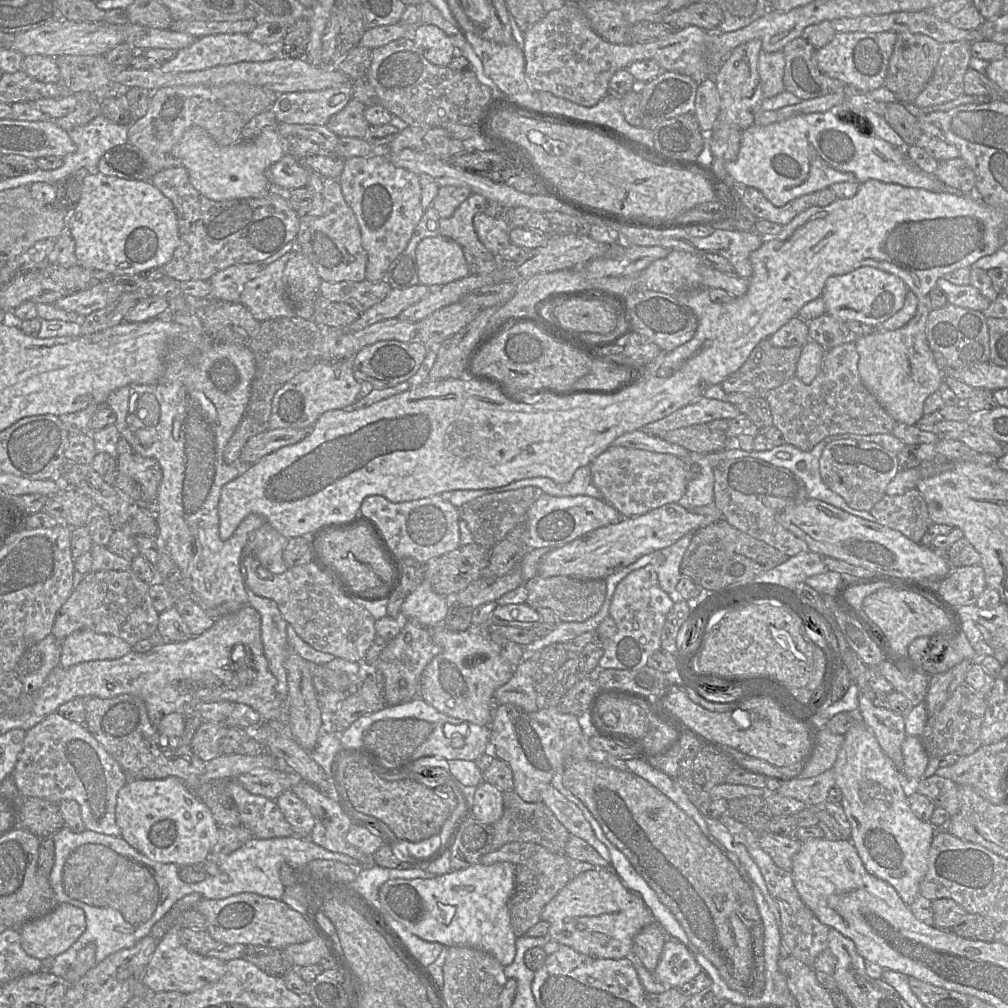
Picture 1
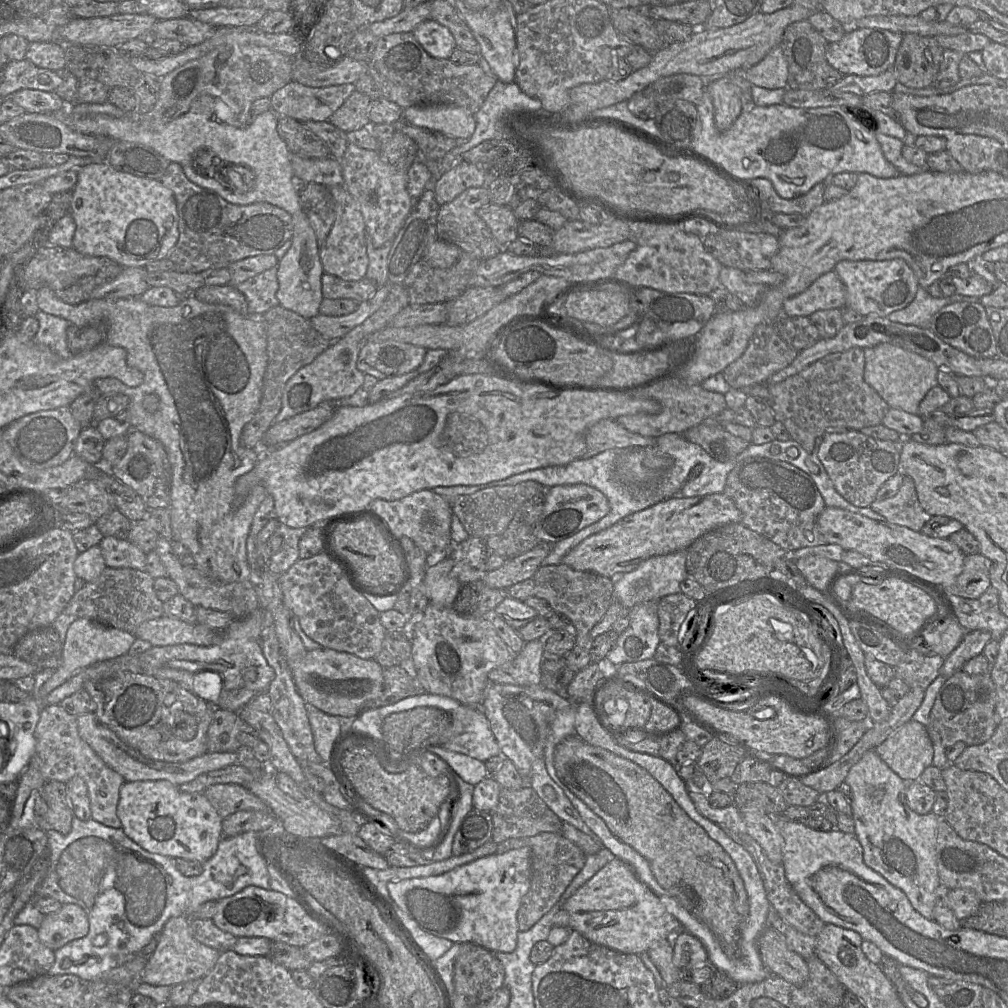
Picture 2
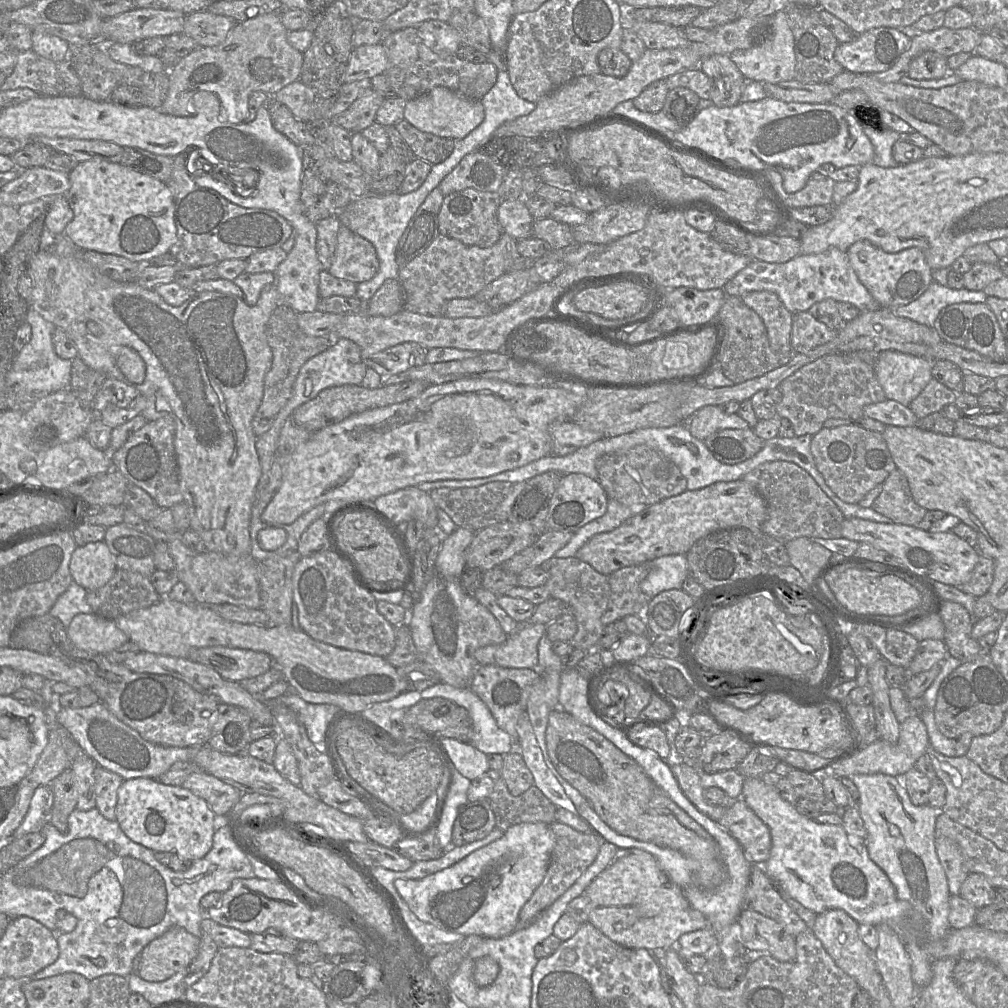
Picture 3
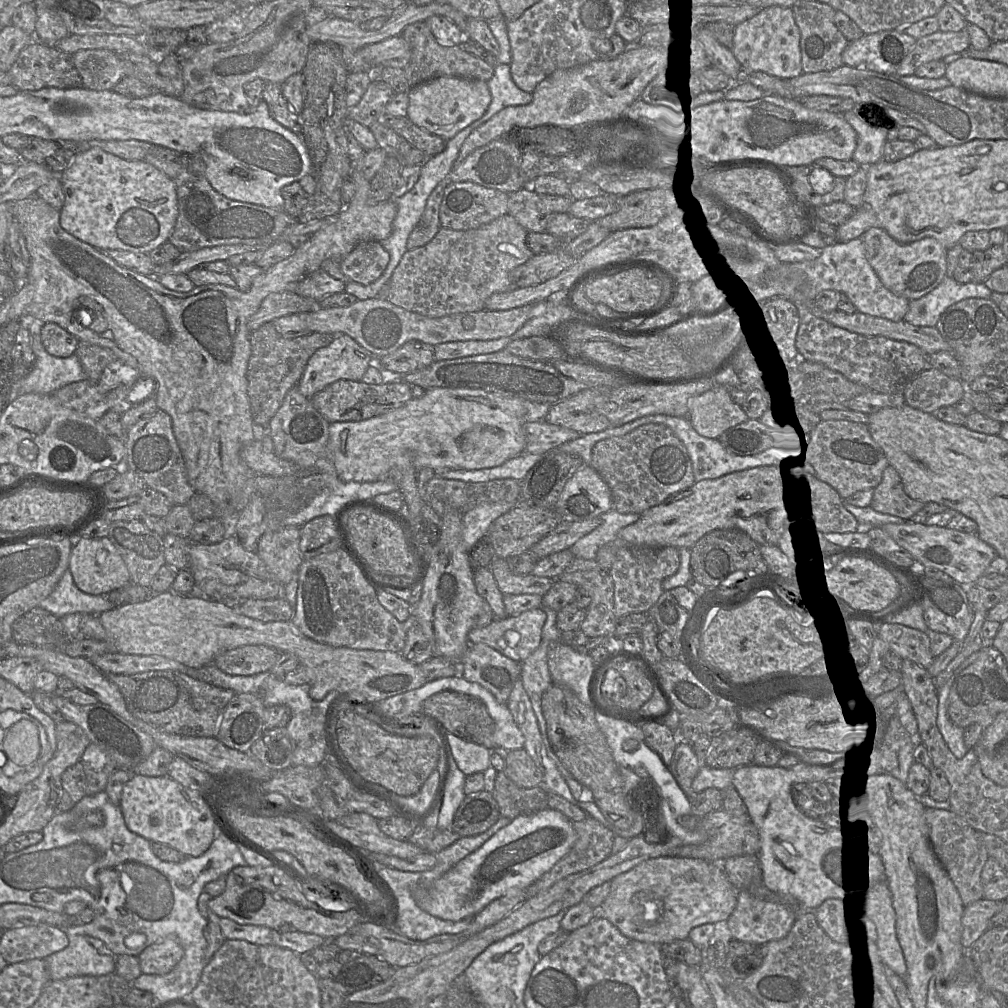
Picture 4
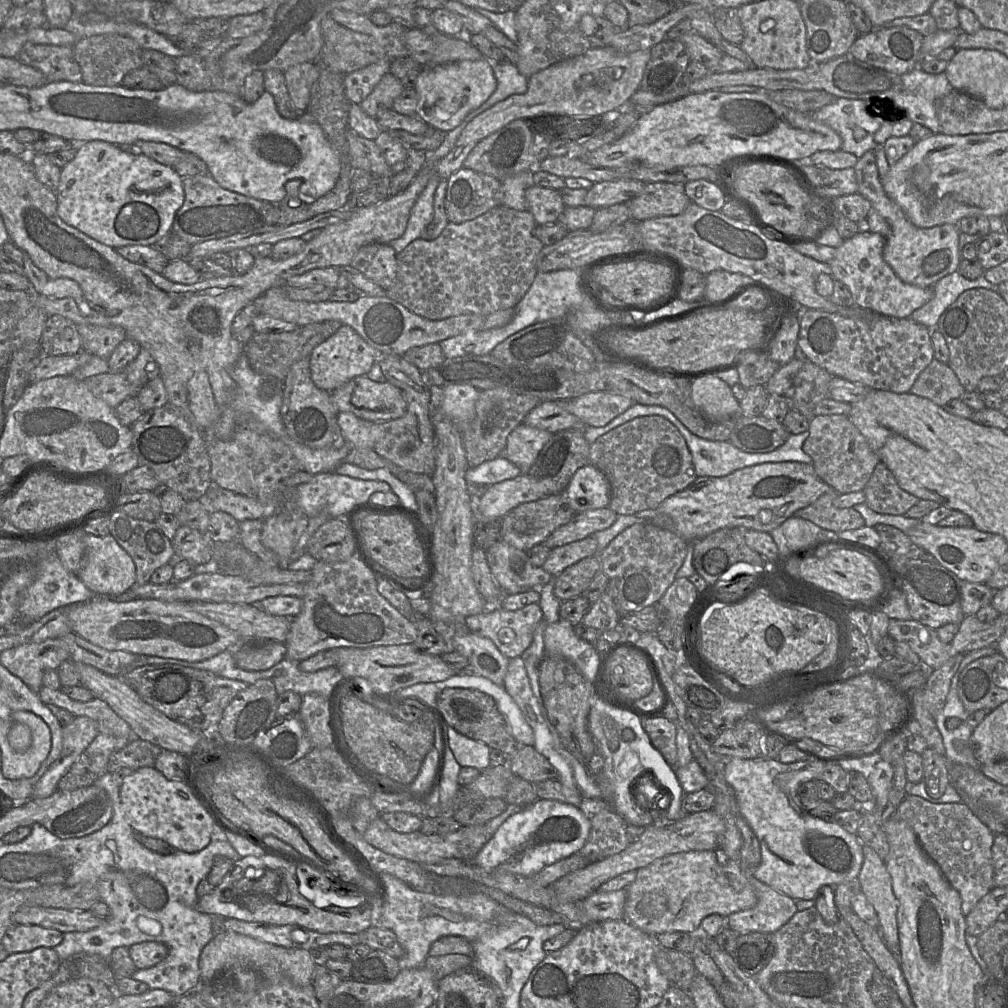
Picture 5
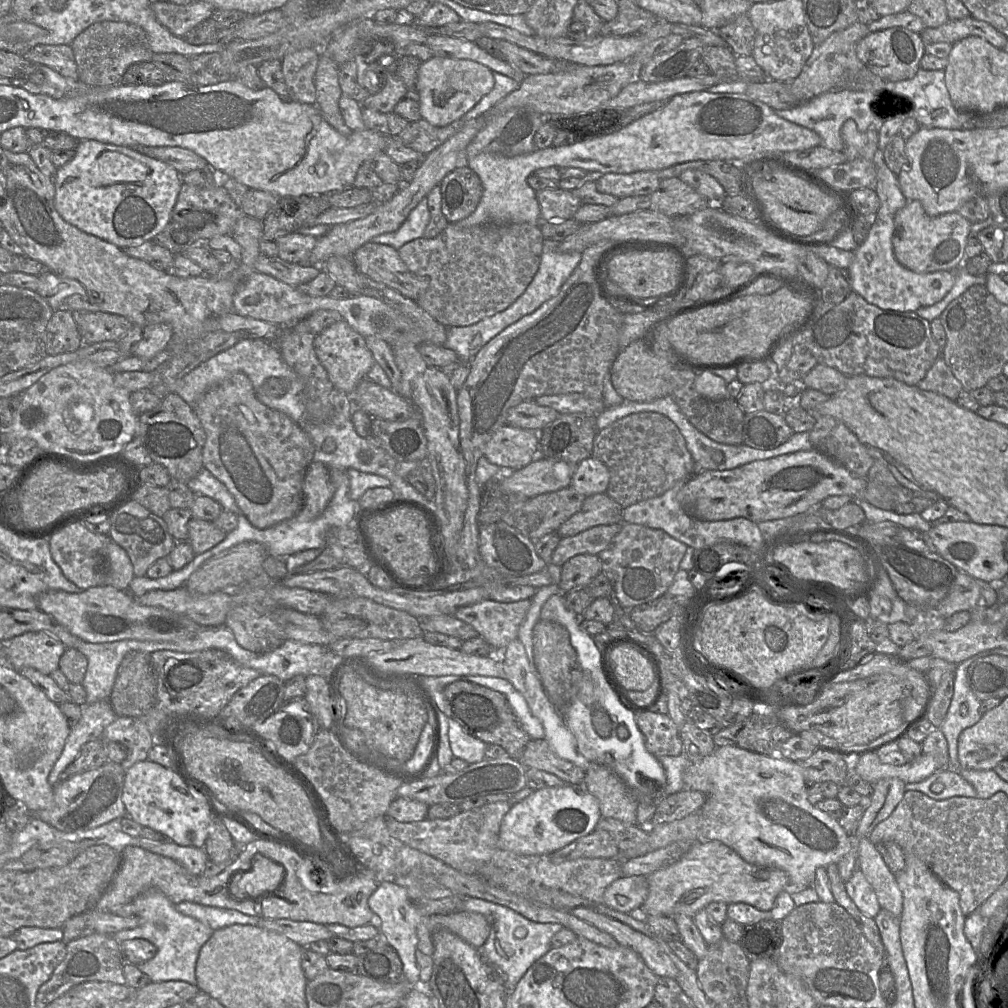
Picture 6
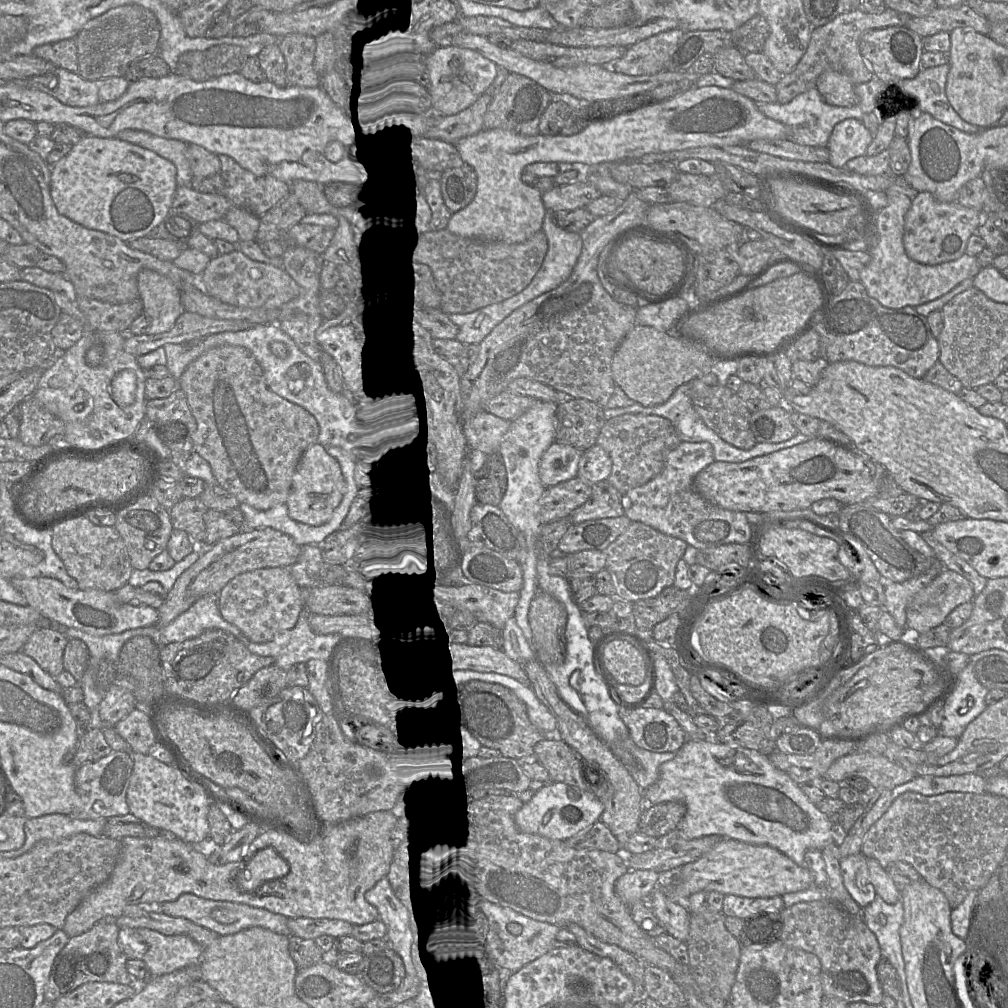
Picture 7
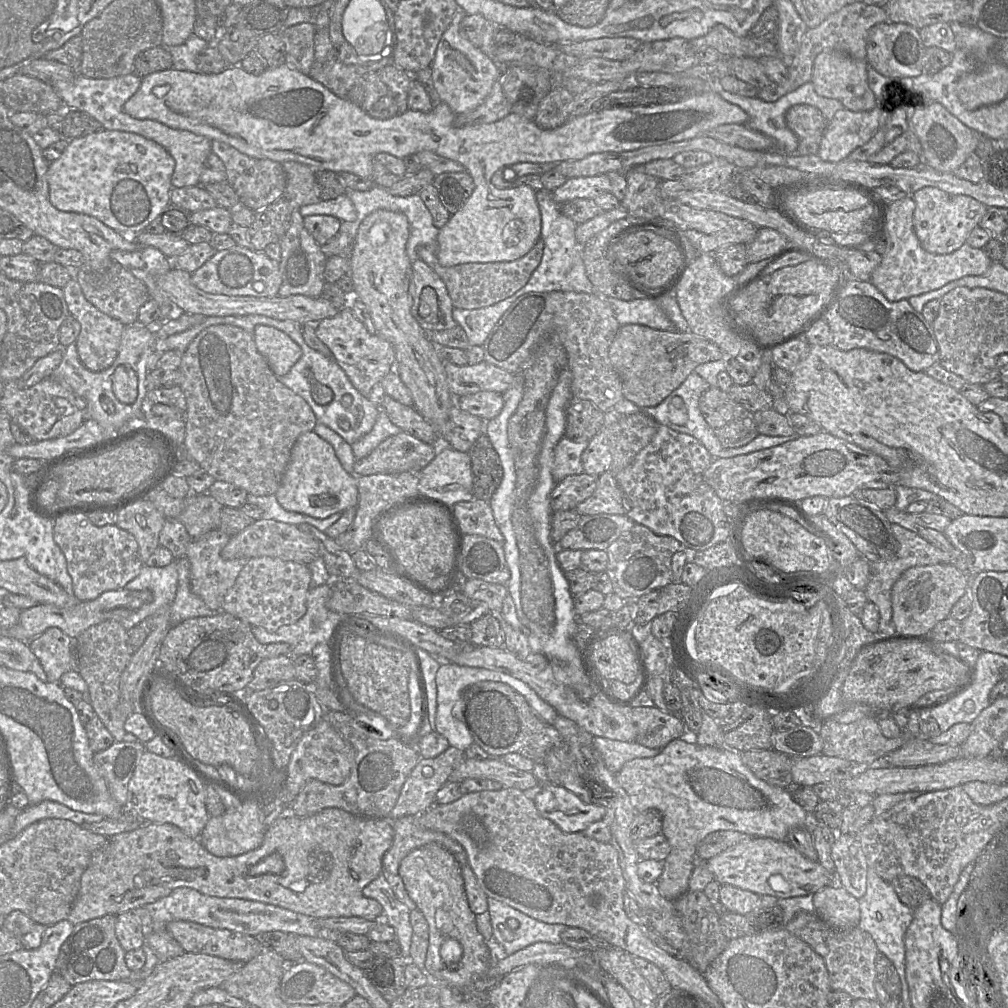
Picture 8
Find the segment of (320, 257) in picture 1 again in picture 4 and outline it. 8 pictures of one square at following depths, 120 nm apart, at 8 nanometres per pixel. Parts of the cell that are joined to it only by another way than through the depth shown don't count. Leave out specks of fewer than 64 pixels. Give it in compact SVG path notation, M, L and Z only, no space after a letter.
M380 242L358 243L340 262L340 269L349 281L369 285L385 271L390 260L389 253Z

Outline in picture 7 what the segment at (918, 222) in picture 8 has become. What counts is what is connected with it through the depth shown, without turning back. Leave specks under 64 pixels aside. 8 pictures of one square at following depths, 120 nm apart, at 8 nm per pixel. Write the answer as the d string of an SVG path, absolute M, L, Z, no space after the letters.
M918 192L904 217L903 245L907 256L925 265L937 265L960 258L966 253L969 237L983 220L981 211L957 201L941 202L929 192Z

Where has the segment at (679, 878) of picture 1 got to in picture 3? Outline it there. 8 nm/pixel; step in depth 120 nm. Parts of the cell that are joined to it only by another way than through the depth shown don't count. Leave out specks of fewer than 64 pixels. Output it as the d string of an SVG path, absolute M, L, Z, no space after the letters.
M562 709L553 710L548 717L548 725L546 729L546 747L550 760L559 774L591 804L596 814L615 832L643 842L650 842L660 847L666 847L676 850L683 855L698 863L698 871L696 873L696 885L704 889L713 889L719 886L725 879L725 867L721 860L720 851L715 839L705 831L696 821L694 821L684 810L675 804L669 796L659 788L656 783L646 774L641 766L639 766L632 758L621 752L613 743L606 739L603 735L595 731L589 726L586 726L577 721L569 713Z

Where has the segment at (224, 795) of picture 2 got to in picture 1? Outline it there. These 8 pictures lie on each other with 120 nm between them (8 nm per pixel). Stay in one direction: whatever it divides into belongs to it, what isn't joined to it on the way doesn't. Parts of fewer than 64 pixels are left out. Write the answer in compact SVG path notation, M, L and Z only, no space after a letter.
M236 780L229 781L227 788L238 808L240 823L253 837L268 839L294 835L275 800L250 793Z

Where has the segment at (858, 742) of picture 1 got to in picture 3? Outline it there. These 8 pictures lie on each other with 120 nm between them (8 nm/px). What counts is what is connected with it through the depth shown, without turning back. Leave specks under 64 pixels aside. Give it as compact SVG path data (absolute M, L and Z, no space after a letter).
M876 773L849 778L859 791L858 810L867 831L864 845L870 859L887 875L898 898L909 902L920 914L920 920L911 920L901 936L911 960L912 980L921 989L932 978L934 959L927 952L927 944L943 939L951 929L948 881L935 849L935 825L941 809L928 804L915 806L904 788L902 776Z

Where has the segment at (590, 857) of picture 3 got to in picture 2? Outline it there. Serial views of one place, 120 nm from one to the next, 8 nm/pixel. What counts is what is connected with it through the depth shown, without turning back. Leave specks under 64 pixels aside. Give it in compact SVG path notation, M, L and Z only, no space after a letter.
M544 832L528 838L510 838L498 844L497 854L529 847L531 849L531 878L528 892L521 900L517 914L519 931L527 931L535 925L560 900L561 896L583 868L584 852L561 833Z

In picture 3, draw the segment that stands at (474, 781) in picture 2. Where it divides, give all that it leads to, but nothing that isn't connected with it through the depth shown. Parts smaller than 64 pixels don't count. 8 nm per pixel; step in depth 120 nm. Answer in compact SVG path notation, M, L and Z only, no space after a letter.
M440 738L438 744L458 772L470 781L488 772L487 755L471 744L452 738Z

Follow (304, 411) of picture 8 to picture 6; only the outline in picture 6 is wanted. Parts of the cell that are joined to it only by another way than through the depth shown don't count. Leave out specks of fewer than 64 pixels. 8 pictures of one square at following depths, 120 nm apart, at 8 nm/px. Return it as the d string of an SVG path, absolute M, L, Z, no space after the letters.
M237 372L211 387L196 403L194 413L206 433L202 451L204 467L226 486L254 527L266 529L300 512L303 506L303 481L313 461L314 445L298 423L258 400L246 374Z

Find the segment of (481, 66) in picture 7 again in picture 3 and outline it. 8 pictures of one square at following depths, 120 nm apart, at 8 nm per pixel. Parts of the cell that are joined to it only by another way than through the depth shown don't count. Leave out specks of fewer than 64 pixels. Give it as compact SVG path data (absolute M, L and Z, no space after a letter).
M435 87L431 91L406 102L404 119L420 131L439 137L462 139L478 127L485 118L481 101L473 101L446 87Z

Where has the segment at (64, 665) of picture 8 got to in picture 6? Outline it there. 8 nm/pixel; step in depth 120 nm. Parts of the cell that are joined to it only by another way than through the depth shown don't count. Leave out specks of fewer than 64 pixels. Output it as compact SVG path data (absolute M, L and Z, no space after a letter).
M26 632L5 642L5 662L18 671L30 667L50 675L59 669L65 650L62 642L47 632Z

